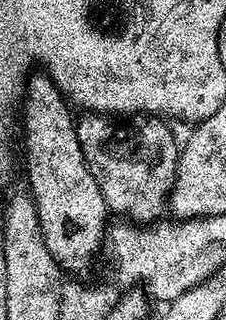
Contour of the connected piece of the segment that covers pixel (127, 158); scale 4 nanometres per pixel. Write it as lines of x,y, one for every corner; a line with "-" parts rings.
87,112
82,118
77,118
74,129
83,148
87,169
91,178
96,179
111,214
122,215
121,218
133,224
153,224
165,214
170,192
174,189
180,152
180,141
166,125
169,124
163,118
149,115
126,115
115,119
110,115

